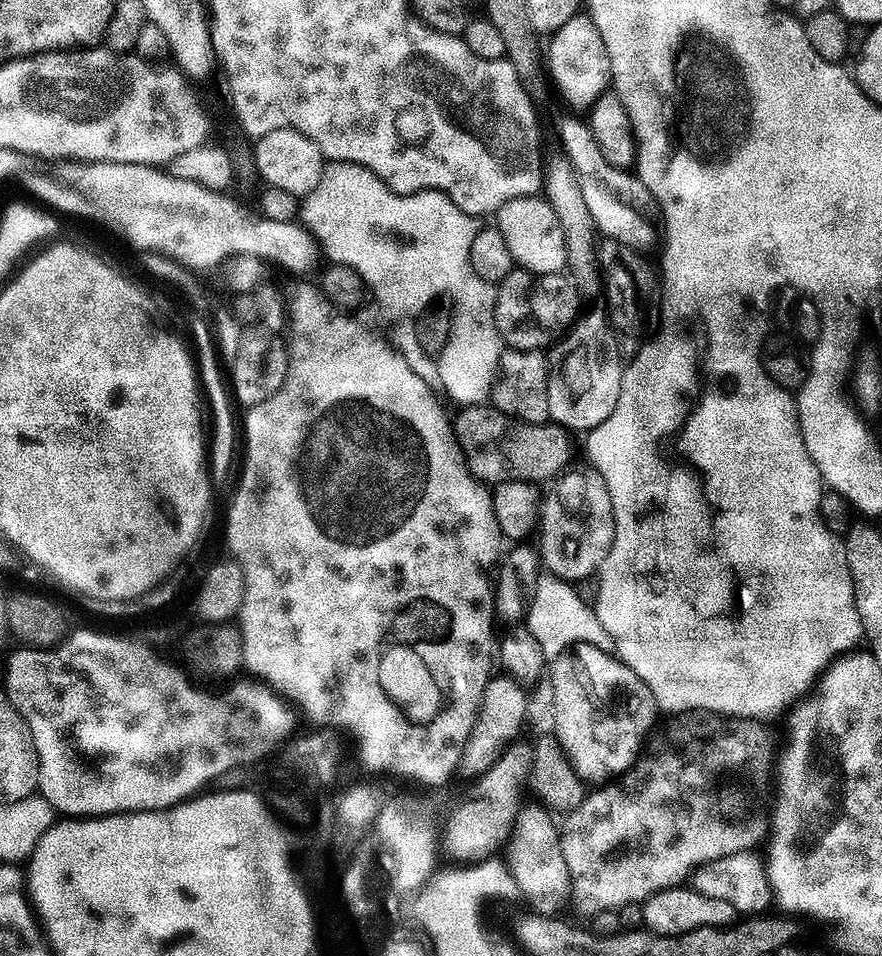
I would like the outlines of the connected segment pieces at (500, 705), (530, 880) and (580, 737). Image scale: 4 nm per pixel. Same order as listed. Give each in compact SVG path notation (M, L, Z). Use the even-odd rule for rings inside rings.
M496 674L488 681L482 694L480 713L476 715L474 726L470 730L470 738L464 744L464 753L460 756L461 771L468 771L472 778L478 778L500 755L508 749L508 745L517 739L520 727L528 716L528 696L524 693L525 685L509 674Z
M525 807L517 816L510 839L507 841L508 856L506 862L510 867L512 879L516 881L517 889L528 895L532 901L531 908L541 916L559 917L573 899L572 878L566 866L566 858L562 858L560 845L561 829L555 824L553 813L547 807Z
M580 650L567 653L568 676L560 680L564 689L556 696L556 728L555 735L559 736L565 752L572 759L576 772L586 782L608 782L628 771L636 763L646 744L646 737L653 731L652 723L658 717L658 709L654 694L650 694L650 686L630 670L615 655L606 652L589 651L588 665L583 664L584 656Z

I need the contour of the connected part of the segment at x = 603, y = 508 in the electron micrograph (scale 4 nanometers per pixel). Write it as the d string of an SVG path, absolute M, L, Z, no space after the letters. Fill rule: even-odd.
M573 467L565 471L551 485L552 493L549 496L547 493L543 501L538 526L538 551L543 567L551 575L569 582L593 575L602 566L606 554L610 554L610 546L614 542L616 523L614 506L610 502L610 490L606 486L604 476L596 468L583 467Z

